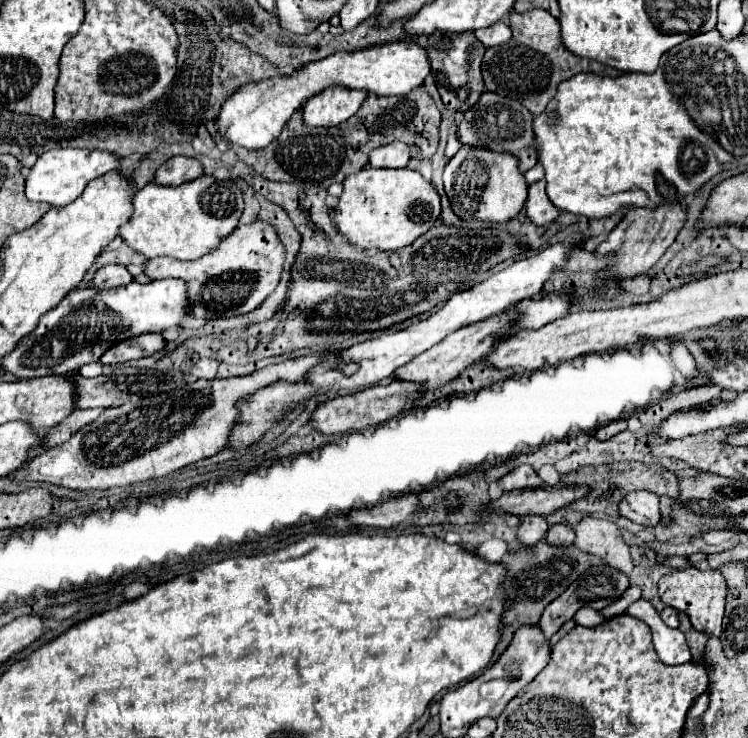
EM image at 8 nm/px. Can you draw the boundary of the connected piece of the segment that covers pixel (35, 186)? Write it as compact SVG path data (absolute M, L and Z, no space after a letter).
M50 149L40 155L36 165L26 175L26 197L30 201L46 201L52 207L62 207L76 201L84 187L110 171L120 171L122 159L110 151L102 149Z

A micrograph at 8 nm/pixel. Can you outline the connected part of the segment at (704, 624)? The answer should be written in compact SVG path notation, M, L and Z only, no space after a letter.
M696 567L688 569L676 569L668 575L664 575L658 583L658 593L662 601L668 607L674 607L676 611L682 611L690 617L692 625L696 631L708 635L708 637L718 637L722 633L722 617L724 617L724 597L726 597L726 581L720 571L708 569L700 571Z

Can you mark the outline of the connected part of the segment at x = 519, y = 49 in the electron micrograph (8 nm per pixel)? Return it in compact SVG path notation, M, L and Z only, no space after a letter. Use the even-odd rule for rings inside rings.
M532 9L526 13L510 13L510 29L512 39L500 47L492 47L486 51L482 59L482 75L486 89L492 93L502 93L502 97L514 97L522 101L532 115L540 115L550 99L556 95L556 89L562 81L576 73L596 73L596 75L612 75L618 77L624 71L610 69L604 63L582 59L570 53L560 39L560 23L544 9Z

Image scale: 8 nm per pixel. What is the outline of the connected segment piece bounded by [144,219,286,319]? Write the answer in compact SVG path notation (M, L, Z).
M252 221L240 225L222 245L194 261L178 261L172 257L156 257L146 261L146 275L152 279L176 277L184 279L190 293L190 317L198 319L226 319L244 315L262 305L262 301L276 289L284 269L286 249L276 233L276 227L266 221Z

